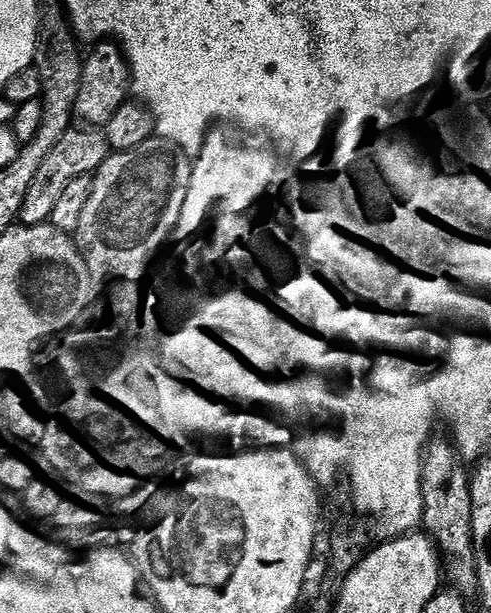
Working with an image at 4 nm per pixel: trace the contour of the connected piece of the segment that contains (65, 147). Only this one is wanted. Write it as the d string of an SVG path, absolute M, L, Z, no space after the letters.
M77 126L67 130L38 168L33 184L29 186L29 192L22 202L18 221L24 226L44 225L50 219L53 207L65 192L65 188L73 180L95 173L110 154L111 149L104 131L88 126Z

